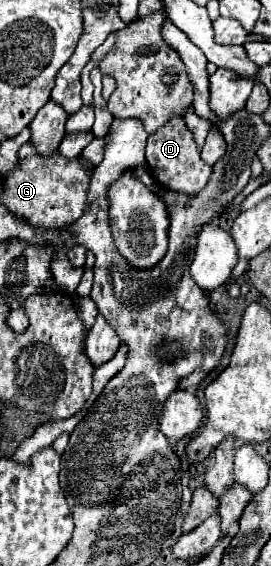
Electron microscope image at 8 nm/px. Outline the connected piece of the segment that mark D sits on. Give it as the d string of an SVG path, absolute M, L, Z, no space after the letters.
M172 117L164 127L160 127L148 137L146 161L152 173L162 171L162 187L172 191L182 191L186 195L196 195L212 175L212 167L200 159L194 135L188 131L186 123L178 117Z

